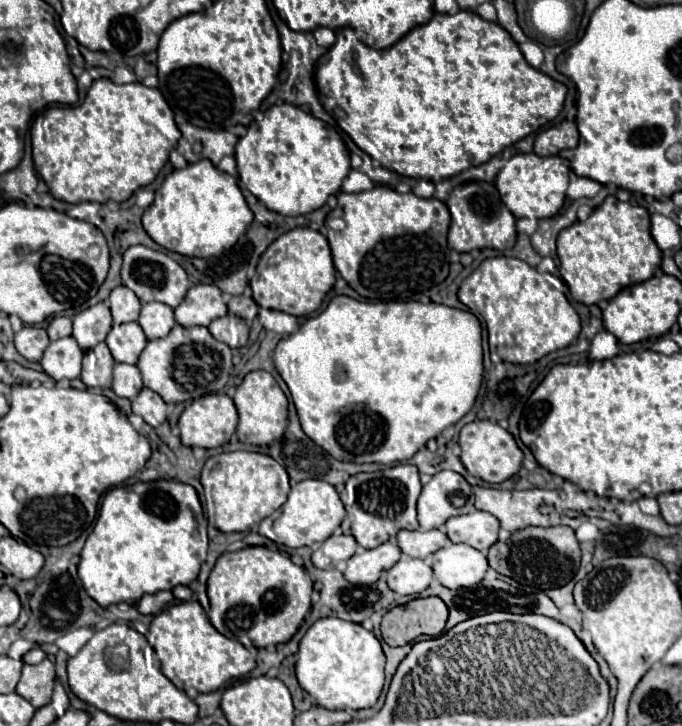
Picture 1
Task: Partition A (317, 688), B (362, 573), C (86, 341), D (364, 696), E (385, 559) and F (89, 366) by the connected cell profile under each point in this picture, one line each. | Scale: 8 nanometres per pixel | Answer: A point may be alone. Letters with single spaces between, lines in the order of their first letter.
A D
B E
C
F

